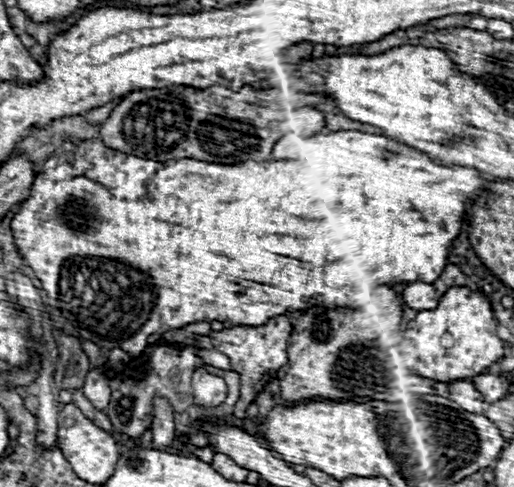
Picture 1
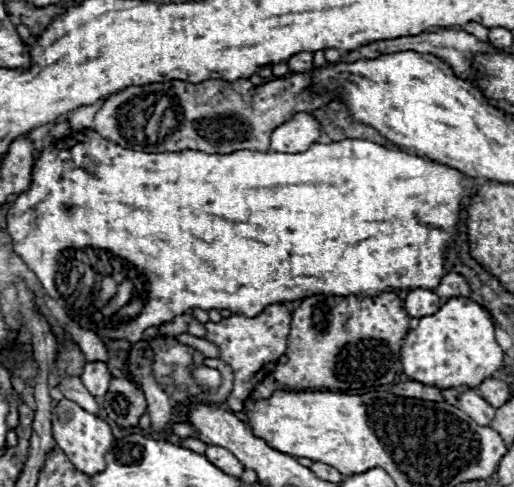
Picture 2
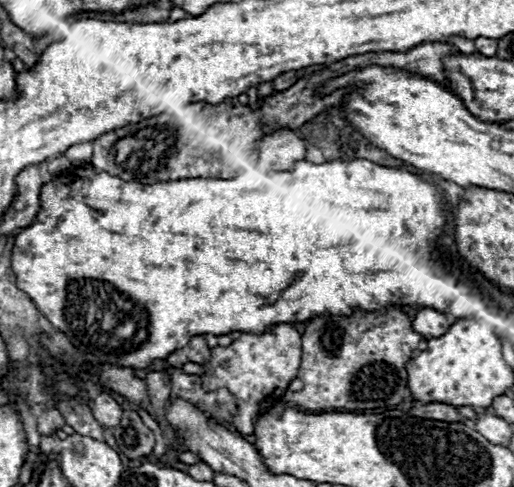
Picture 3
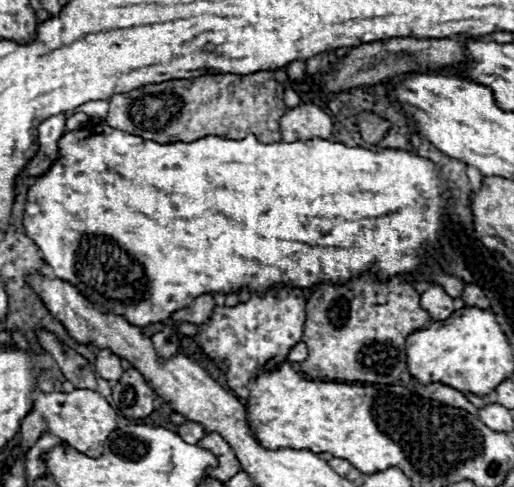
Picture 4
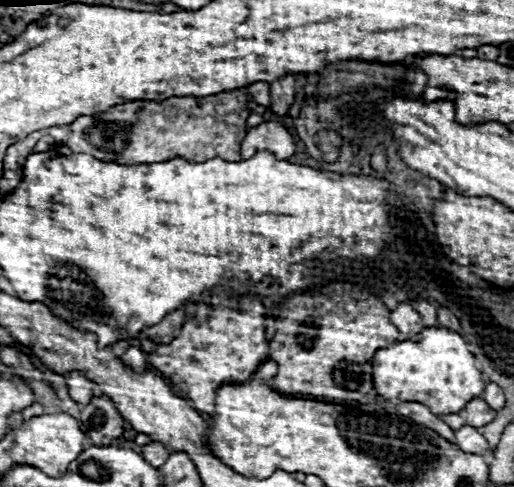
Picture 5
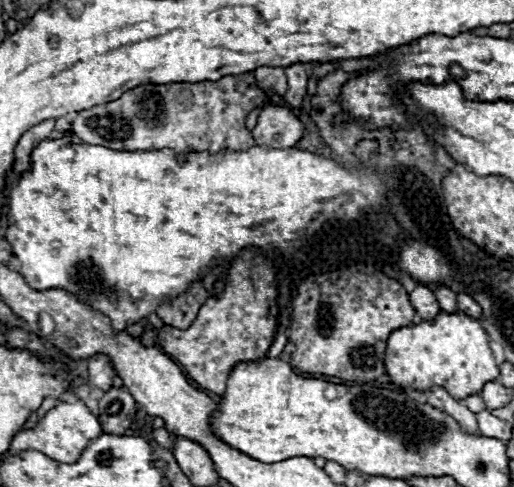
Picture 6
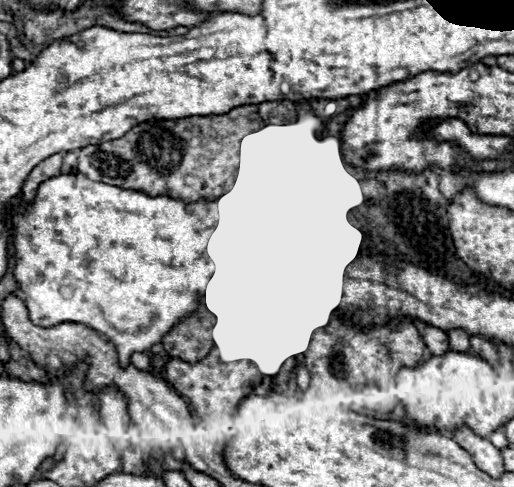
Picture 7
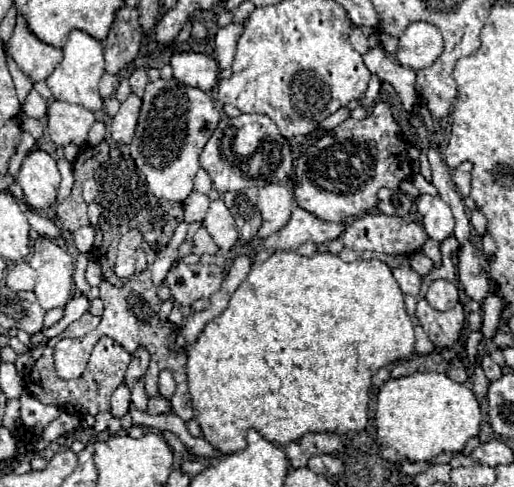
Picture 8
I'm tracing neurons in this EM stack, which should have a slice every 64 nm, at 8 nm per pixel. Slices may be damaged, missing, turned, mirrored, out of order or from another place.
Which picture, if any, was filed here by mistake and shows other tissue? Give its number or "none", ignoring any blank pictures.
8

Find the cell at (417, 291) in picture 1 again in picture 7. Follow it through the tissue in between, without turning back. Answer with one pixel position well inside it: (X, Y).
(437, 342)

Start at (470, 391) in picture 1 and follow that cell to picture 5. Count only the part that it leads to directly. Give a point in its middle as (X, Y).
(469, 441)

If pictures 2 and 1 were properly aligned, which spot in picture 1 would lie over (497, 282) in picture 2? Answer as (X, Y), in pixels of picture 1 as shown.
(495, 275)

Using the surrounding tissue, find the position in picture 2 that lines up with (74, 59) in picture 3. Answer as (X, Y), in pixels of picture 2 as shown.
(75, 26)

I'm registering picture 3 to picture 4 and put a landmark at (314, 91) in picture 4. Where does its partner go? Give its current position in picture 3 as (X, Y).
(281, 113)

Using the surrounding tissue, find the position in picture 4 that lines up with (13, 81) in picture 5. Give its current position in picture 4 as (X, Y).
(48, 57)

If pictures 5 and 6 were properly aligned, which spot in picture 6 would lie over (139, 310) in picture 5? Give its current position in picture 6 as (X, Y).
(155, 296)

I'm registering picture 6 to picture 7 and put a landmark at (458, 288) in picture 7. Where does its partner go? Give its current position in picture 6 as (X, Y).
(449, 253)

